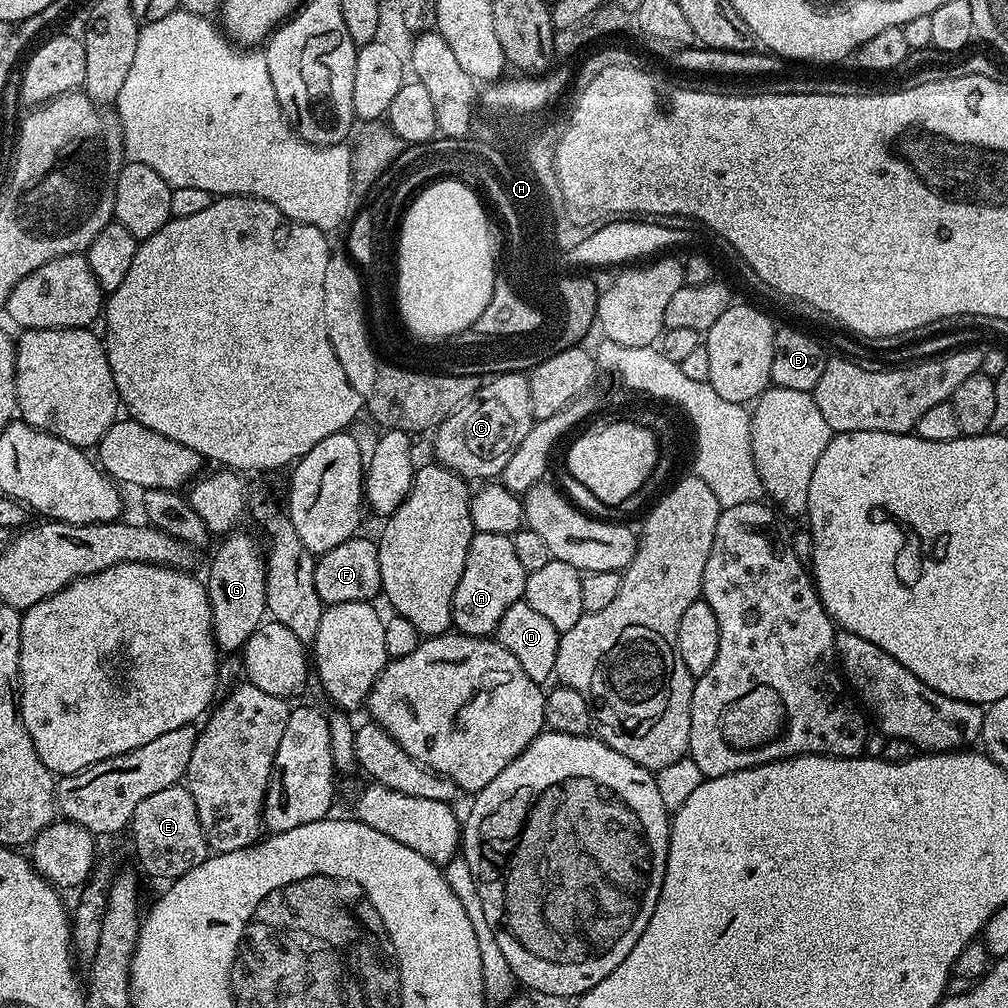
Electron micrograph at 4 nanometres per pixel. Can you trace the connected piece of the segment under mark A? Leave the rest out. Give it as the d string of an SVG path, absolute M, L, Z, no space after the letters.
M476 532L466 554L466 566L458 590L454 590L452 628L461 636L491 637L502 614L523 597L527 577L522 562L518 562L511 536Z

